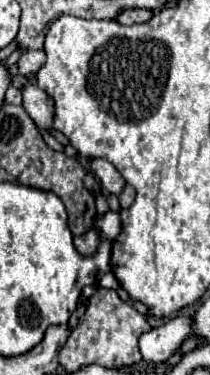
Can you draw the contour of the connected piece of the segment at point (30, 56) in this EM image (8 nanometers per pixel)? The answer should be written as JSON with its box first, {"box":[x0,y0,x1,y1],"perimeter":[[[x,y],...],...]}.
{"box":[18,49,46,79],"perimeter":[[[28,49],[28,51],[20,57],[20,61],[18,61],[18,71],[20,71],[26,79],[34,79],[36,73],[38,73],[38,69],[44,65],[44,61],[46,61],[44,51]]]}

